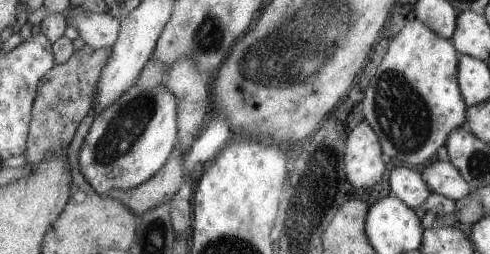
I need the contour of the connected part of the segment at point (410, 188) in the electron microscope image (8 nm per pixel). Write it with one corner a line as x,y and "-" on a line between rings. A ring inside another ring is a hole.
395,167
391,171
389,186
392,195
401,198
414,210
425,203
425,199
431,195
429,186
423,181
422,172
414,171
409,167

